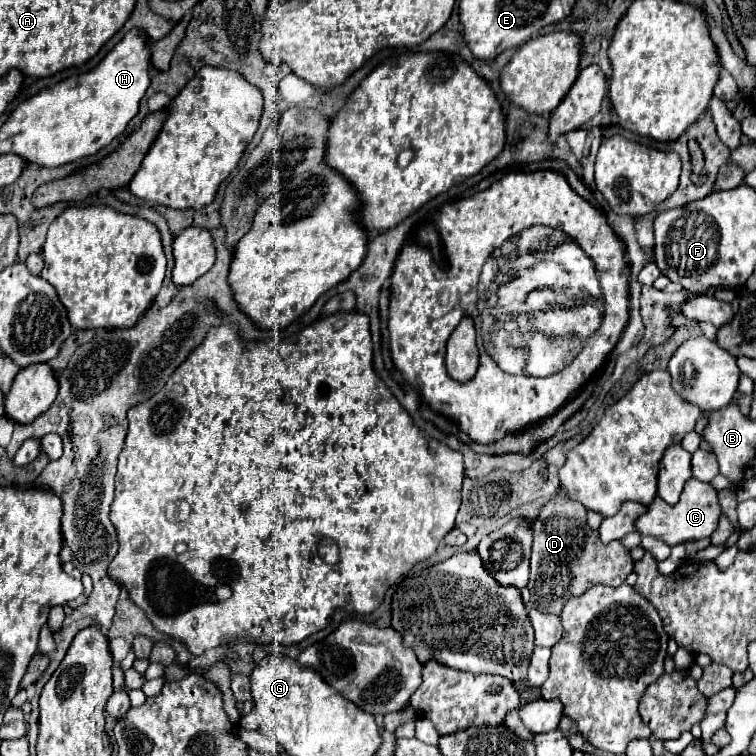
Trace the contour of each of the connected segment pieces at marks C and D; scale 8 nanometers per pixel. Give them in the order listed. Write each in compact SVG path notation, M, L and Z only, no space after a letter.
M690 478L684 486L684 492L680 496L680 502L676 506L668 506L662 498L656 498L650 506L648 512L642 514L636 522L638 534L652 534L652 536L660 536L668 546L676 546L682 544L686 540L700 540L700 538L708 538L718 524L722 510L720 510L720 502L718 502L718 492L714 490L712 484L704 484L696 478Z
M558 494L556 498L548 500L542 508L538 518L530 524L532 534L534 534L534 544L532 544L532 562L530 562L530 608L536 608L546 614L556 614L560 616L562 606L568 598L584 594L590 586L594 584L604 584L604 586L620 586L628 574L634 570L634 560L630 558L630 550L622 546L622 542L610 542L602 544L600 536L596 530L592 530L586 522L586 508L580 502L574 502L566 498L564 494Z

